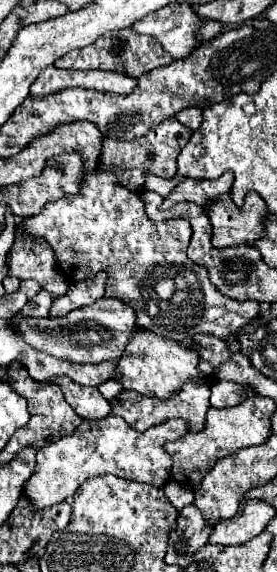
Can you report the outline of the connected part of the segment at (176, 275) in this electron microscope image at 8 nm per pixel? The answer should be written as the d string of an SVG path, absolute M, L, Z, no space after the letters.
M94 170L86 176L86 184L78 194L60 198L46 206L46 210L38 216L24 218L22 234L28 238L44 238L54 254L58 268L66 274L70 282L92 280L98 272L106 272L106 298L116 298L136 310L136 324L170 340L182 342L190 340L194 334L212 334L216 338L226 338L252 318L260 314L260 304L250 302L234 302L220 294L216 286L210 282L204 266L194 264L186 256L188 242L192 238L192 228L188 222L176 218L168 222L154 222L146 216L144 202L138 194L130 194L124 186L118 186L114 174L106 174Z

